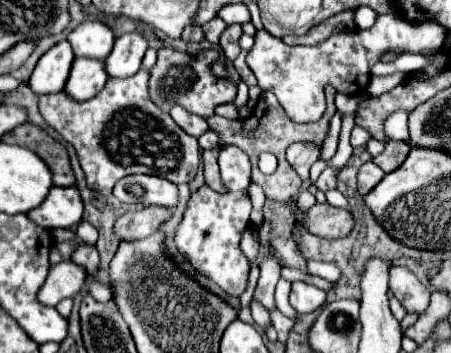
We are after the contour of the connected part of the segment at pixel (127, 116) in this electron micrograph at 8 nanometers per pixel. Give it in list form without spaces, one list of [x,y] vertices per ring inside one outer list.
[[[148,69],[128,79],[108,79],[106,87],[88,101],[74,101],[66,91],[40,95],[40,113],[78,153],[86,183],[100,195],[110,195],[118,179],[144,173],[176,185],[190,183],[198,171],[200,147],[196,137],[182,131],[148,95]]]

